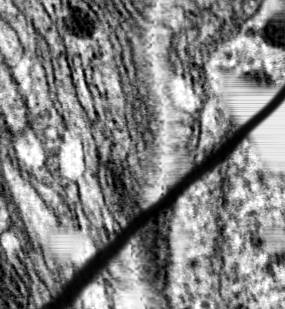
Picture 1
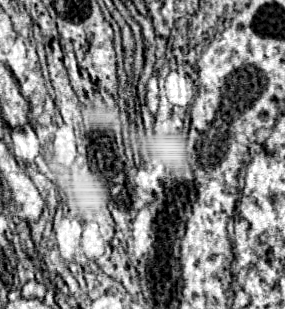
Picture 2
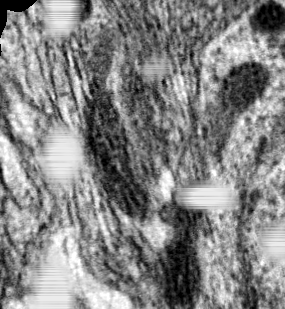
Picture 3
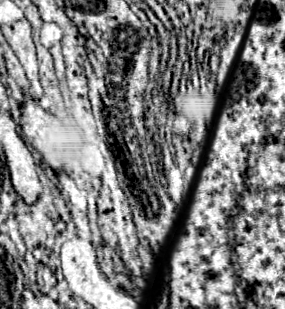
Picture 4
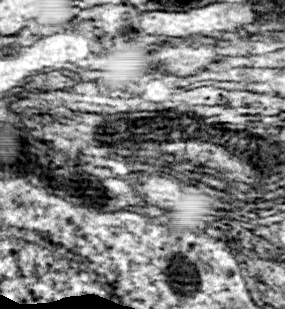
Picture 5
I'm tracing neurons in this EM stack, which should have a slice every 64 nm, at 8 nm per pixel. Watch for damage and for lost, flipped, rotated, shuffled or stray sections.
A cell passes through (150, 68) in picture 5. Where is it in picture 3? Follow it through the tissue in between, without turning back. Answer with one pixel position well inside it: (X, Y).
(23, 126)

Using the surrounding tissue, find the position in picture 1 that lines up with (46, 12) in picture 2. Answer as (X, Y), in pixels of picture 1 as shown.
(54, 27)

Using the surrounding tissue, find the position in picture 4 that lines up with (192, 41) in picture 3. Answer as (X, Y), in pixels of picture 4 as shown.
(210, 44)

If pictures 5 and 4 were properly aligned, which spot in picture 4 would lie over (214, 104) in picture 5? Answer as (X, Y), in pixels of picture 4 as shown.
(89, 101)

